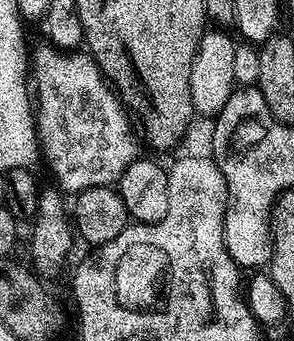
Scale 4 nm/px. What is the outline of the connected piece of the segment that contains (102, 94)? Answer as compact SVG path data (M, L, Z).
M40 48L33 61L33 81L39 84L37 136L41 153L51 163L58 188L67 195L98 185L114 186L137 158L127 109L91 57L79 55L64 55L55 49L46 53Z

